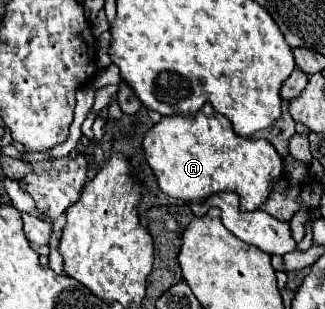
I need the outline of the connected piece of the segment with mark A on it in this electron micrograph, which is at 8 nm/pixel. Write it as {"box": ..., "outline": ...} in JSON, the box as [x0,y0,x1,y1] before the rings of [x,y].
{"box":[142,104,282,210],"outline":[[[206,104],[202,110],[190,116],[188,114],[162,116],[162,120],[154,124],[144,136],[142,148],[146,154],[146,162],[152,168],[160,190],[184,202],[202,202],[206,196],[216,194],[216,192],[236,192],[240,196],[242,210],[258,210],[262,200],[266,200],[266,196],[270,194],[272,184],[278,180],[282,172],[282,158],[268,140],[262,140],[262,138],[254,140],[254,138],[238,136],[230,120],[214,112],[210,104]]]}

